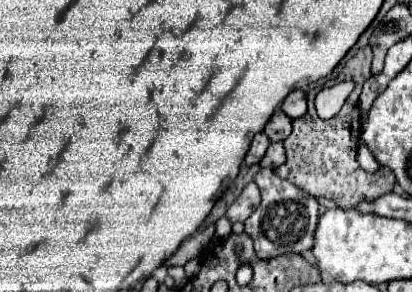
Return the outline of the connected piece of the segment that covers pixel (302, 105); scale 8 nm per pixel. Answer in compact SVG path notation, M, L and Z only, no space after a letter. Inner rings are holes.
M302 89L292 91L292 93L282 101L280 109L282 109L288 117L292 117L292 119L302 117L302 115L306 113L306 93L304 93Z

